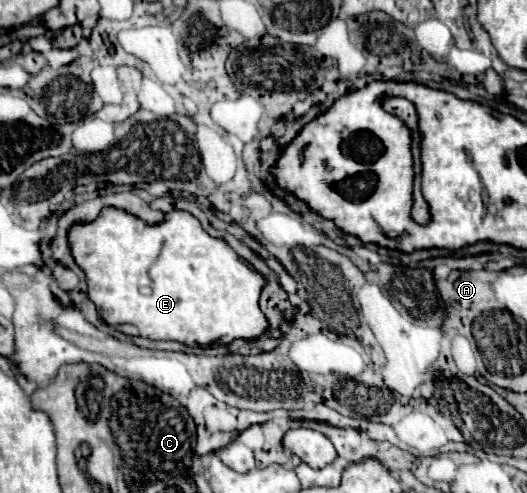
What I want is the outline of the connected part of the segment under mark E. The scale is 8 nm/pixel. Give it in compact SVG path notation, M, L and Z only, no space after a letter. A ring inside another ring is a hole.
M102 208L102 212L98 214L96 220L92 222L76 222L70 226L68 230L68 242L70 242L70 254L74 258L74 262L84 270L86 274L86 284L88 284L88 298L96 304L96 310L100 314L100 318L110 324L110 326L118 326L118 324L132 324L138 328L140 336L146 336L146 338L152 338L152 340L176 340L176 342L182 342L186 346L208 346L208 344L230 344L232 340L236 338L246 338L246 340L252 340L252 338L258 338L266 328L268 328L268 320L266 316L262 314L260 306L258 306L258 298L260 298L260 290L264 286L264 278L254 272L248 262L244 262L224 240L220 238L212 238L204 232L204 228L200 226L200 222L188 214L188 212L182 212L182 210L172 210L164 216L164 220L160 224L146 224L144 220L136 218L134 214L128 214L124 210L118 210L118 208ZM154 242L162 242L162 248L154 260Z

